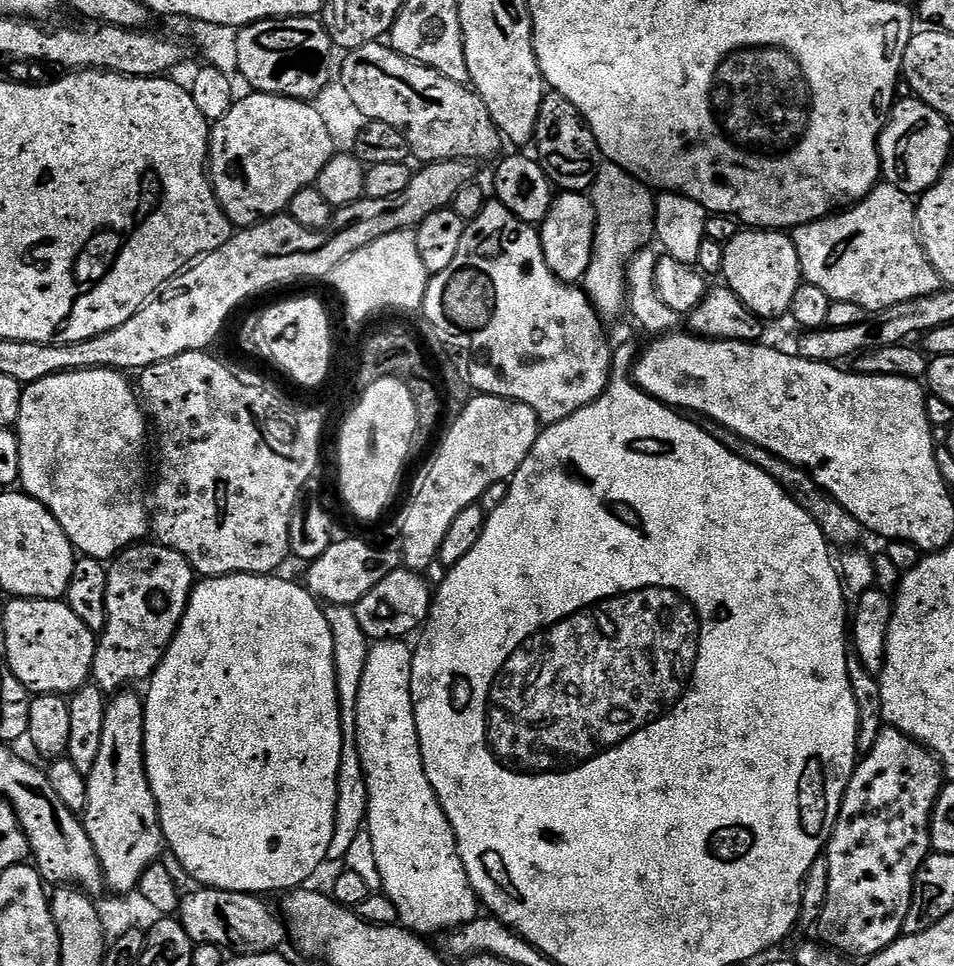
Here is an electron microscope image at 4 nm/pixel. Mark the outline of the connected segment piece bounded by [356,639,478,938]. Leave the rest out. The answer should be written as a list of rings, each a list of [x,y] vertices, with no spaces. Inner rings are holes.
[[[407,639],[403,640],[377,640],[369,647],[366,658],[366,670],[362,670],[362,686],[358,686],[358,706],[356,707],[356,745],[362,758],[362,770],[366,778],[366,790],[368,791],[368,818],[366,821],[366,836],[372,839],[372,860],[376,863],[376,872],[380,875],[380,884],[383,895],[392,900],[397,908],[397,918],[403,927],[410,932],[415,932],[421,937],[431,937],[431,932],[447,933],[454,928],[460,928],[477,919],[478,897],[472,889],[470,878],[466,874],[466,866],[458,854],[456,835],[434,794],[434,786],[430,786],[430,778],[426,778],[426,770],[422,762],[422,750],[420,739],[416,729],[416,715],[414,714],[414,702],[412,701],[412,654],[413,645]]]

